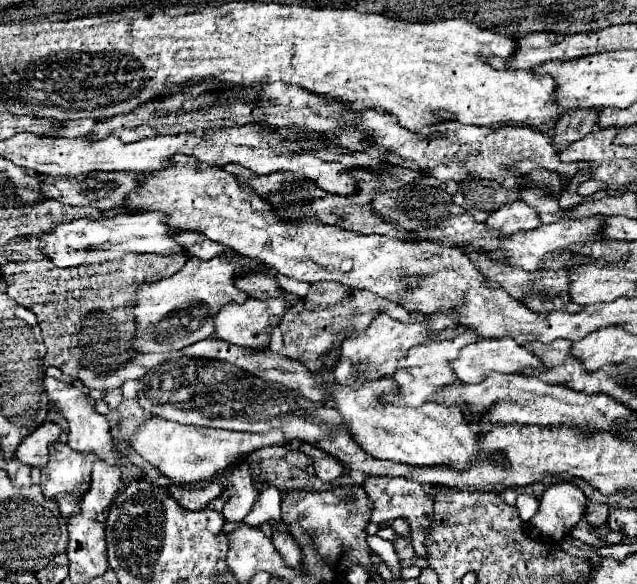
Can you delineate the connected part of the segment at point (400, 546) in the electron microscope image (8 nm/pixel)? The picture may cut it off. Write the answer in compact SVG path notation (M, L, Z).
M397 536L393 540L393 546L395 546L395 552L397 552L397 558L399 558L399 564L401 568L407 568L407 566L413 566L415 564L415 550L411 546L411 538L403 538L403 536Z

